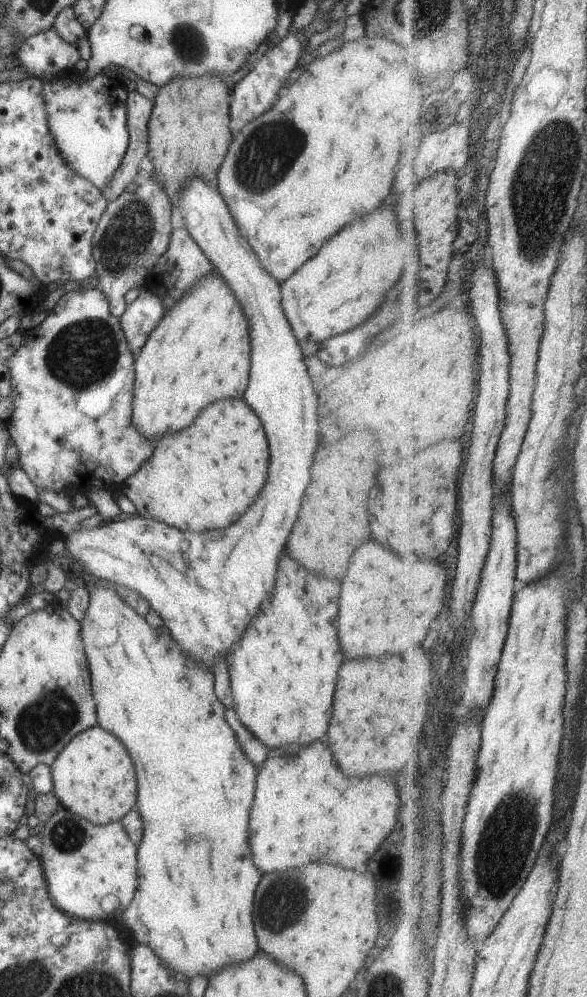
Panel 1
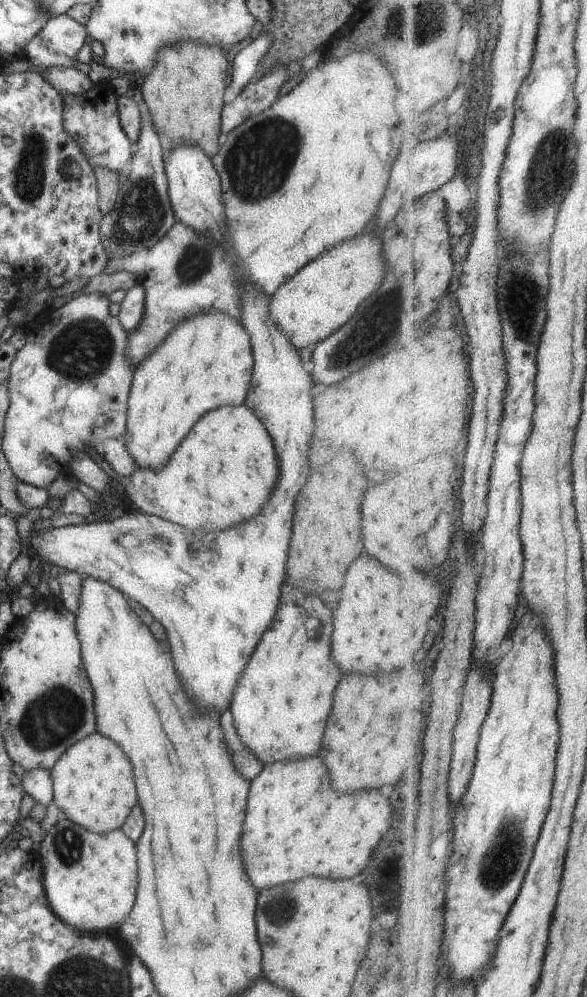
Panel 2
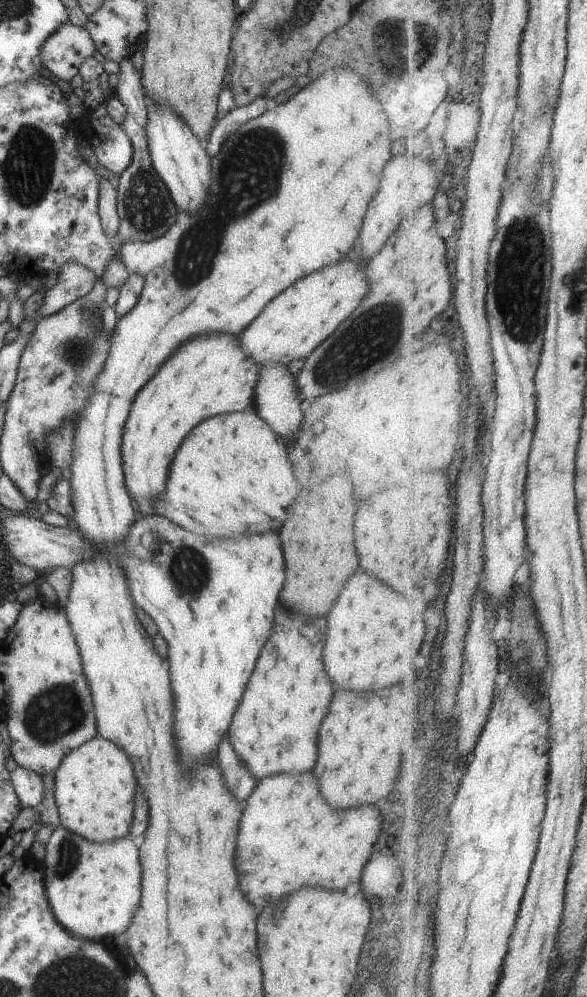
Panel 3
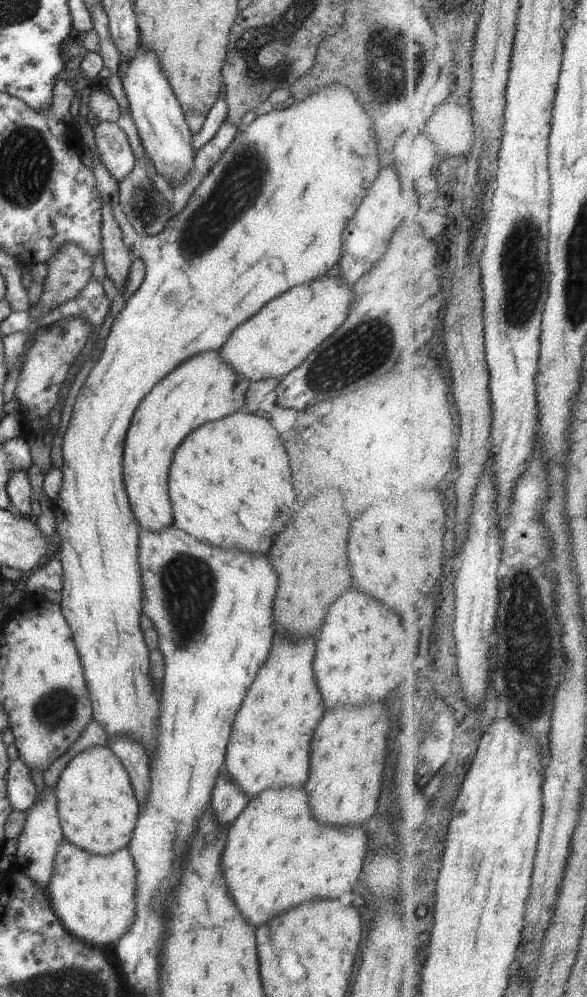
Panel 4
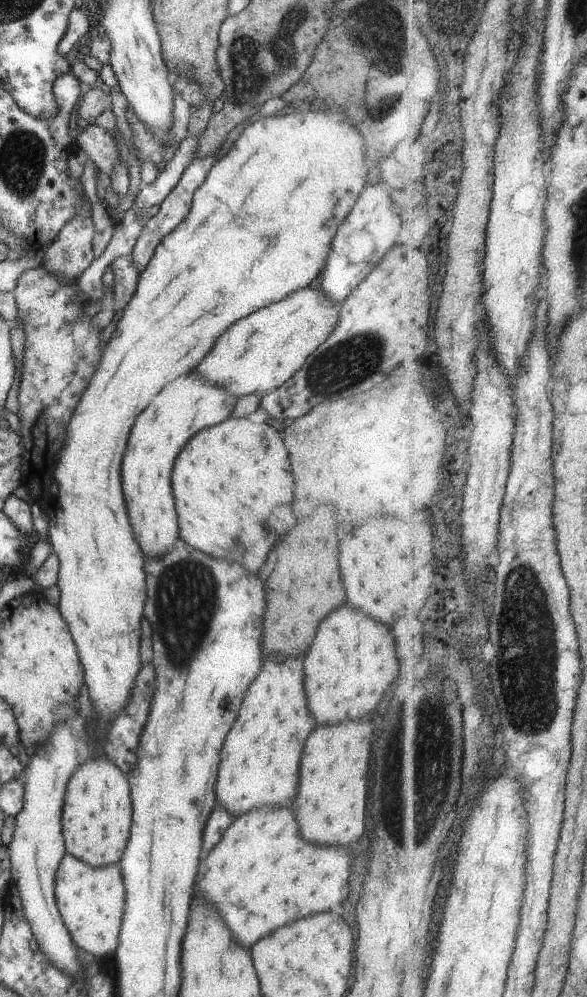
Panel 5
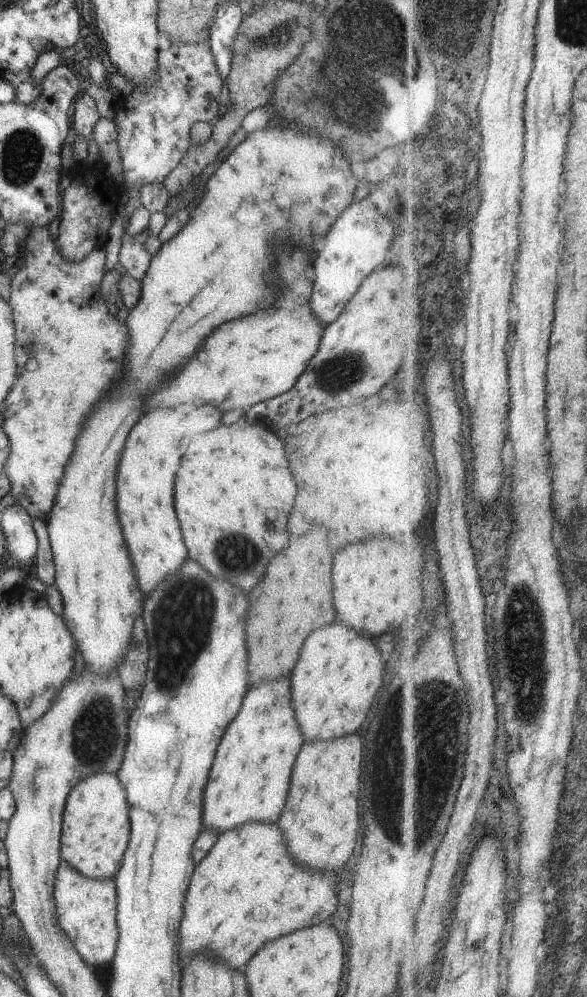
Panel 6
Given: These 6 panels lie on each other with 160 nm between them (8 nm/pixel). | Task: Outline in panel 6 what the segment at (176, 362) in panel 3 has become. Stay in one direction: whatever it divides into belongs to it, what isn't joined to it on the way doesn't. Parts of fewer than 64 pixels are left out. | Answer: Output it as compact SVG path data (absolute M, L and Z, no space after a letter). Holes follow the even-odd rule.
M201 404L197 408L185 408L185 406L175 406L175 408L153 408L147 414L143 414L137 424L129 430L129 436L125 440L123 446L123 454L119 458L119 466L117 466L117 518L123 530L123 538L129 550L129 556L133 560L133 568L135 568L135 578L141 590L141 598L147 600L147 594L171 572L175 572L185 558L188 559L187 550L183 543L181 530L173 508L173 492L174 481L177 468L179 468L180 459L185 453L187 442L195 436L195 434L203 434L209 430L213 430L219 424L222 412L211 404Z

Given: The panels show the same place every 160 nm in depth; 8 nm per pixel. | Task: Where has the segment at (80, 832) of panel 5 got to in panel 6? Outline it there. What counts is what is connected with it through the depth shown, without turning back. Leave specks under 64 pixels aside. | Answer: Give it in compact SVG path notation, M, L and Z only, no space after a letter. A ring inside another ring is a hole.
M97 772L79 780L67 794L59 838L60 860L91 880L111 879L127 848L130 826L125 792L115 774Z

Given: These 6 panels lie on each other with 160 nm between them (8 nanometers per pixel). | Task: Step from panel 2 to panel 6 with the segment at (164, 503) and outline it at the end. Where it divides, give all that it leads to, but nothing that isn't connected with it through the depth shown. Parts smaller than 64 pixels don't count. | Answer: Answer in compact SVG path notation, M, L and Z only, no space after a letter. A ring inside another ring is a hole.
M243 419L237 421L234 425L221 426L218 425L213 430L203 432L203 434L197 434L193 436L193 440L189 442L187 450L180 459L179 468L177 468L174 481L173 492L173 508L181 530L181 536L183 538L184 546L187 546L187 555L189 560L195 560L197 564L201 564L209 574L213 574L215 578L223 578L235 586L239 586L241 590L249 590L253 588L263 572L265 572L265 566L267 562L277 554L281 552L285 546L287 546L287 514L289 514L289 508L293 504L293 494L295 494L295 482L293 482L293 476L289 472L286 458L285 445L280 440L275 432L269 431L265 428L259 428L259 426L253 426L253 424L247 424L243 422Z

